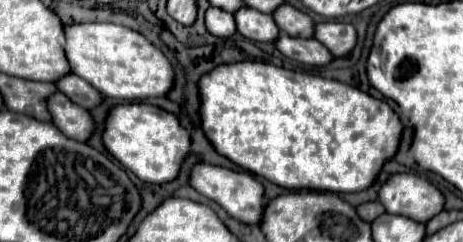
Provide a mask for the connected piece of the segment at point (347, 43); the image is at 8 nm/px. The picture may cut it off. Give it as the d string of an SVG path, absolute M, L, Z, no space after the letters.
M322 22L316 26L316 40L320 40L334 56L348 56L356 46L358 34L352 24L344 22Z

